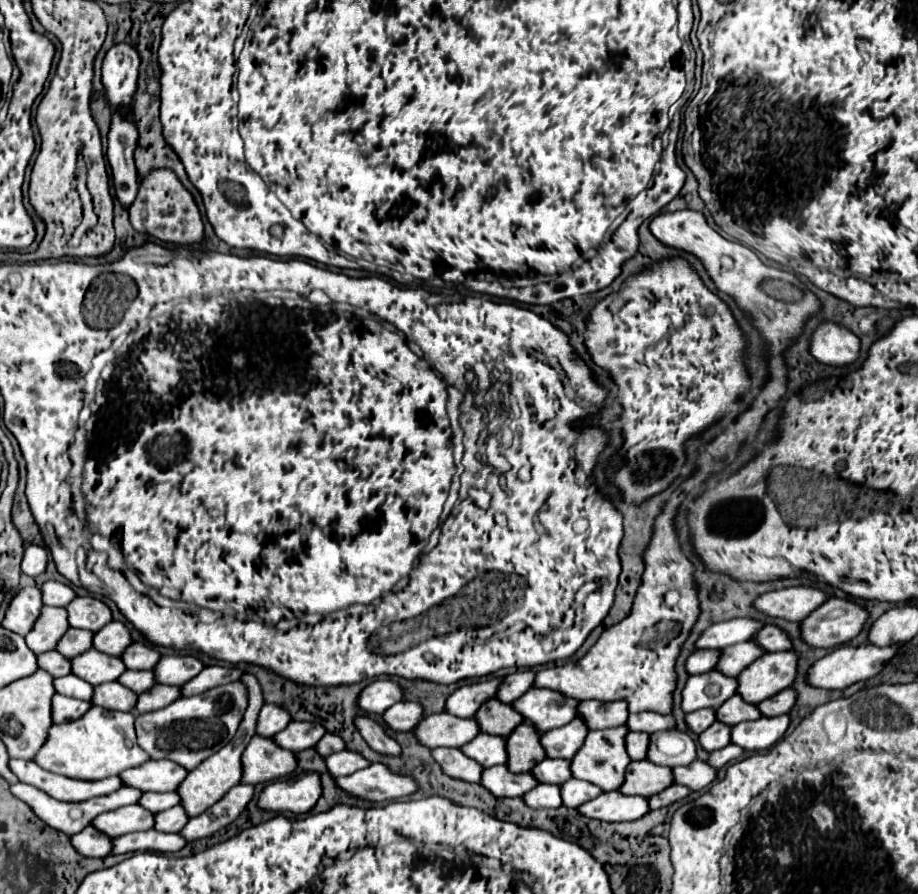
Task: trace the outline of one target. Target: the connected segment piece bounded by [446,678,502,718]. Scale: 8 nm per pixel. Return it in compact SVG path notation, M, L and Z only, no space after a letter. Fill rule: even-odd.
M490 678L456 688L446 700L446 712L462 718L472 718L486 700L496 696L500 682L502 678Z

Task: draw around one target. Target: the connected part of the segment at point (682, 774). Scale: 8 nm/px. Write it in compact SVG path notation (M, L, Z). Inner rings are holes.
M696 758L688 766L676 766L674 768L674 776L676 776L676 784L684 784L690 790L698 792L698 790L710 786L716 780L718 770L714 766L710 766L708 762Z

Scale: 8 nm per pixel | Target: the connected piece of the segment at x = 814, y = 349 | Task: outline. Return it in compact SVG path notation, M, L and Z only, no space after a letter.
M822 322L810 342L810 354L830 366L850 366L860 356L860 338L834 322Z

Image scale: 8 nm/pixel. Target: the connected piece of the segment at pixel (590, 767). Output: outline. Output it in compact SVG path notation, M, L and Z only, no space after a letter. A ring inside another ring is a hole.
M626 726L588 732L584 746L572 760L572 776L580 780L588 780L600 786L602 790L616 790L618 786L622 786L624 784L622 780L626 780L626 768L630 764L630 756L626 752L626 740L624 740L626 734L628 734Z

